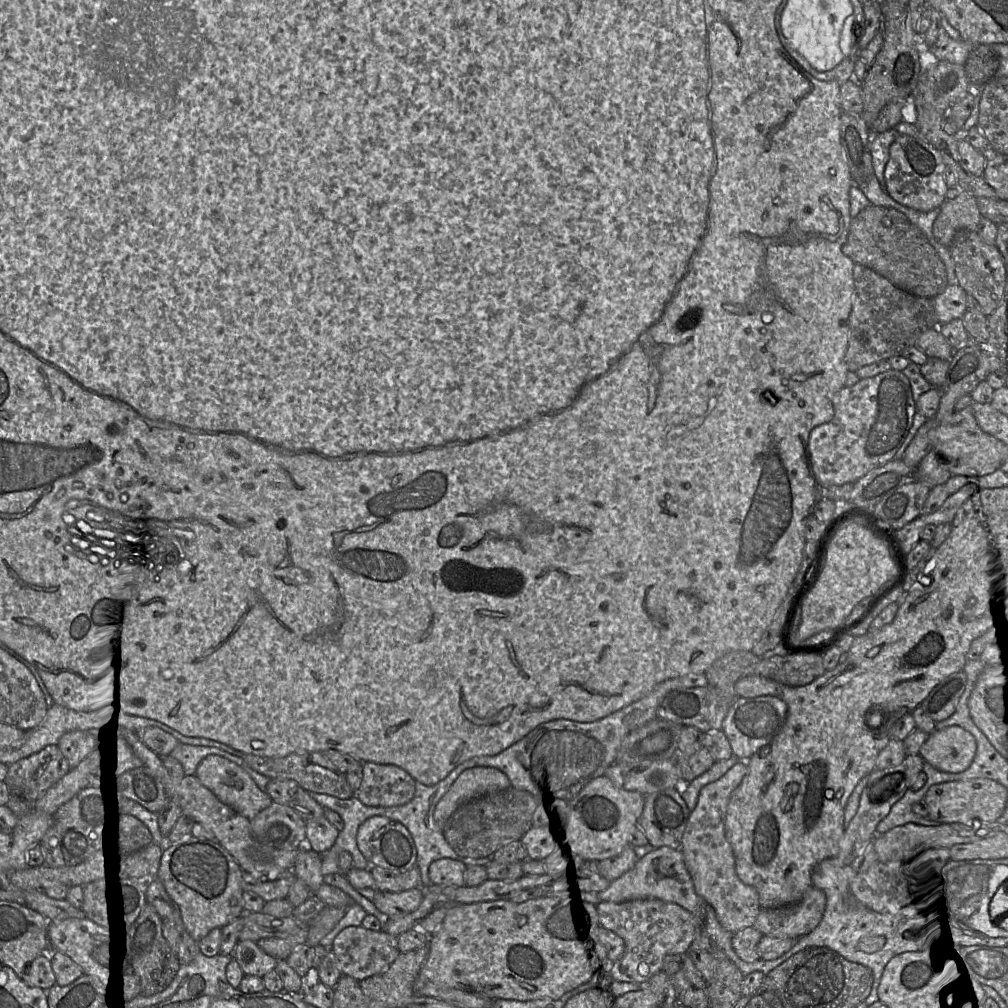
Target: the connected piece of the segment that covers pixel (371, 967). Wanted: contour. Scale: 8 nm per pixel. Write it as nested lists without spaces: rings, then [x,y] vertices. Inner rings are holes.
[[[348,926],[341,930],[330,947],[336,956],[342,975],[361,981],[387,970],[400,954],[397,936],[382,930],[374,931],[360,926]]]

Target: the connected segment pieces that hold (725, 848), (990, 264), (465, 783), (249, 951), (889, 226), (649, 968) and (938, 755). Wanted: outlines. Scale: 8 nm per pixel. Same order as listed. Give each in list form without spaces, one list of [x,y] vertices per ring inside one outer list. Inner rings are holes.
[[[740,760],[722,777],[701,789],[697,806],[690,813],[680,847],[696,893],[713,908],[722,928],[733,934],[754,926],[762,910],[756,889],[744,884],[737,875],[733,849],[725,835],[728,804],[733,791],[746,775],[747,768],[746,761]]]
[[[968,230],[956,233],[949,251],[958,286],[976,300],[986,317],[989,316],[997,308],[1004,294],[1007,272],[1002,255],[994,245],[987,245],[976,232]]]
[[[468,768],[459,774],[437,803],[433,814],[434,820],[443,831],[445,822],[461,804],[505,790],[510,786],[508,777],[498,768]]]
[[[251,940],[239,941],[233,950],[232,957],[239,963],[245,975],[257,976],[262,979],[265,974],[275,969],[278,962]]]
[[[870,205],[851,219],[849,234],[842,252],[897,288],[924,298],[933,298],[947,286],[944,265],[923,233],[901,212]]]
[[[659,899],[599,904],[607,929],[609,927],[625,942],[626,952],[616,961],[618,973],[624,981],[648,982],[662,971],[666,956],[689,953],[695,937],[695,918],[678,904]]]
[[[953,725],[929,734],[919,755],[925,762],[948,773],[960,773],[972,764],[977,750],[975,737]]]

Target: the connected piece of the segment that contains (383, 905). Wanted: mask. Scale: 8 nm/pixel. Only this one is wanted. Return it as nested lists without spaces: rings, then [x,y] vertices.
[[[415,887],[398,892],[379,891],[372,902],[379,911],[387,916],[403,916],[416,910],[423,898],[420,887]]]

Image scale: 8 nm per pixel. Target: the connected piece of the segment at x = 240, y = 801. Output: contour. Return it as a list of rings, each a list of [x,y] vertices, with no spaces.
[[[217,755],[206,756],[198,765],[195,777],[223,804],[249,820],[272,803],[272,799],[267,792],[261,790],[241,767],[224,757]]]

